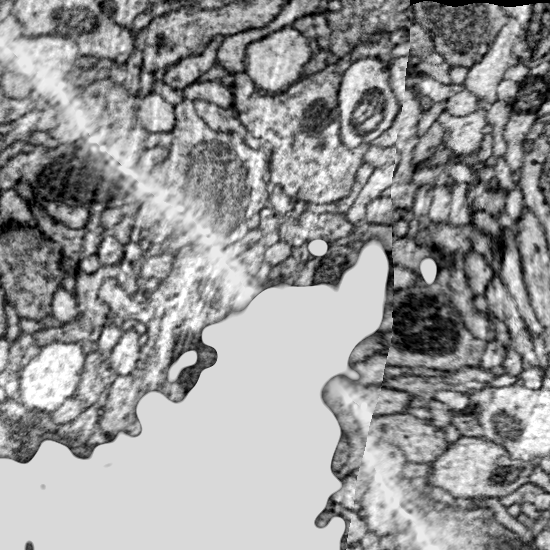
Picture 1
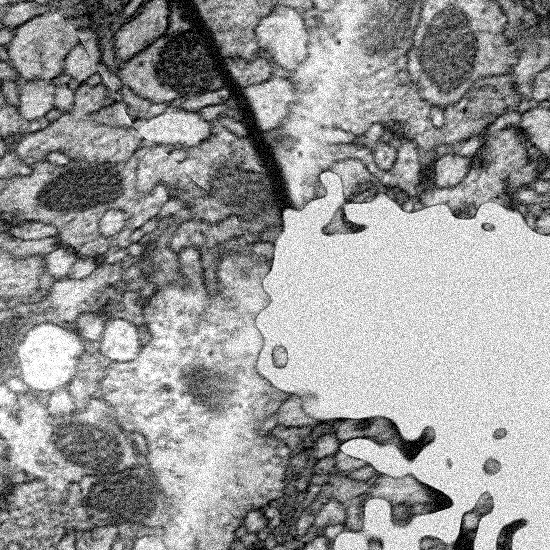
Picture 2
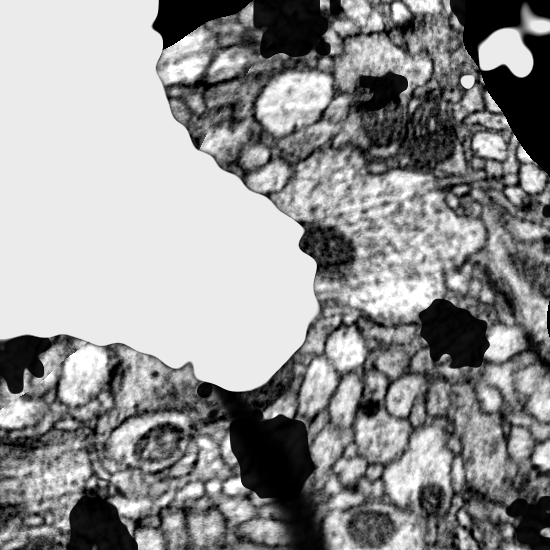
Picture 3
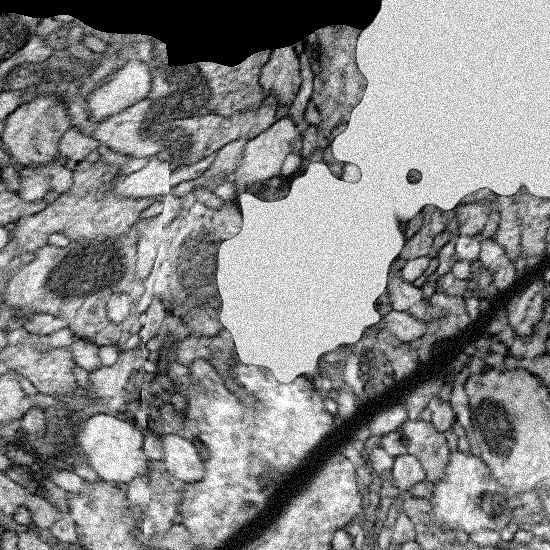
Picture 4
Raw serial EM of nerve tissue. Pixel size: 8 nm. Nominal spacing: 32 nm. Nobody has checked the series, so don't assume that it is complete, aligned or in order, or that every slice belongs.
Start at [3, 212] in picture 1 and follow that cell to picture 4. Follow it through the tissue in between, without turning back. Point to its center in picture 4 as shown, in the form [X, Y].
[42, 324]

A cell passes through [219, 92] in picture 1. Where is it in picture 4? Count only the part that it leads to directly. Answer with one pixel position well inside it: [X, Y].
[226, 191]

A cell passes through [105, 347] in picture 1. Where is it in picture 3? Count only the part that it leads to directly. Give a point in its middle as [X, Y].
[256, 155]

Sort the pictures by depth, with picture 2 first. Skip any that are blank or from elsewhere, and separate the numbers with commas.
2, 4, 3, 1

